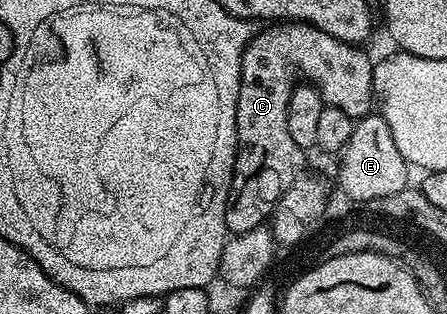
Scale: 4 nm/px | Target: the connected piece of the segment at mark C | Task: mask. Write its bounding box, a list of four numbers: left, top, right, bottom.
[225,22,375,234]

